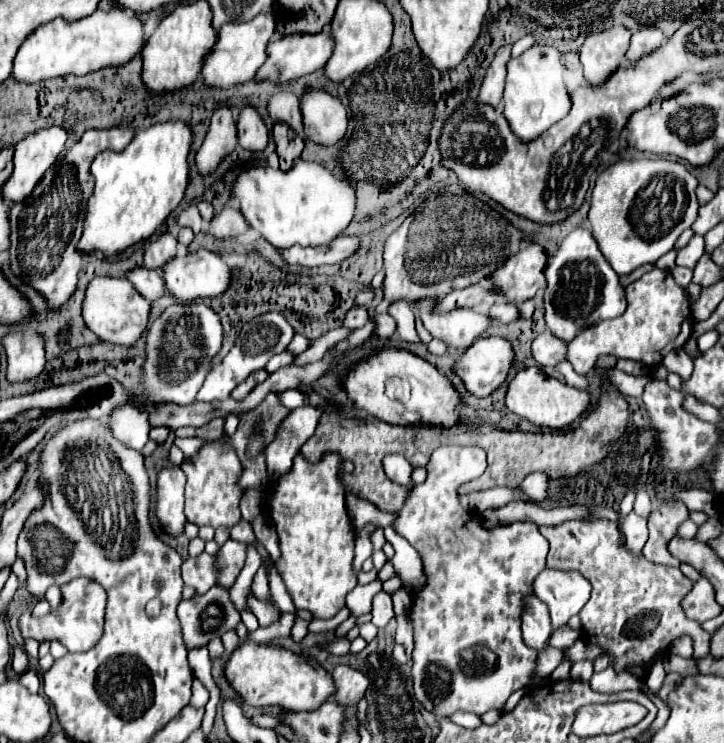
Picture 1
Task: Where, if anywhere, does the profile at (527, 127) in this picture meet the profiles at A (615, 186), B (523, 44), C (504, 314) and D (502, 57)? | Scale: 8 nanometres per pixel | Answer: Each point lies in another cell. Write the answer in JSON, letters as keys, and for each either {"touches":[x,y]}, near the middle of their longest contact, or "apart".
{"A":"apart","B":{"touches":[523,52]},"C":"apart","D":{"touches":[504,82]}}

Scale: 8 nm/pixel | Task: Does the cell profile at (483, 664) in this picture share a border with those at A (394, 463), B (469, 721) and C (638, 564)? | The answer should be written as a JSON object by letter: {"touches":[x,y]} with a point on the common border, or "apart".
{"A":{"touches":[414,484]},"B":{"touches":[464,710]},"C":{"touches":[548,544]}}

